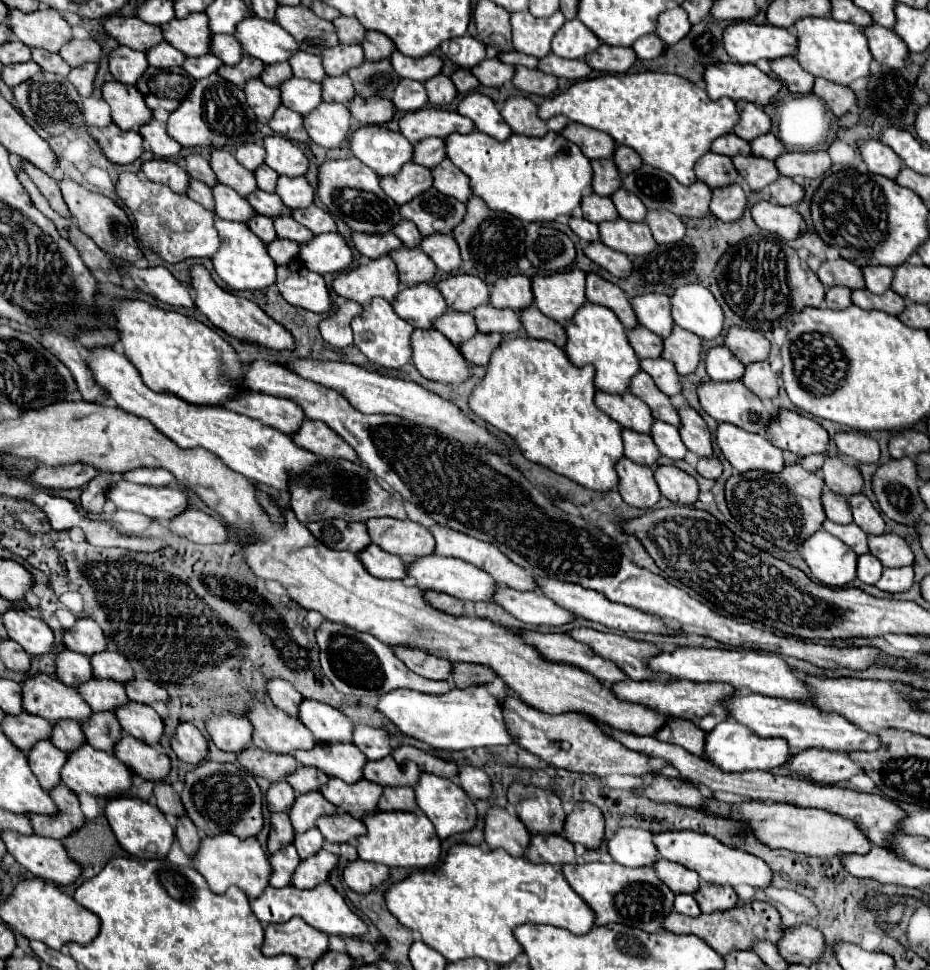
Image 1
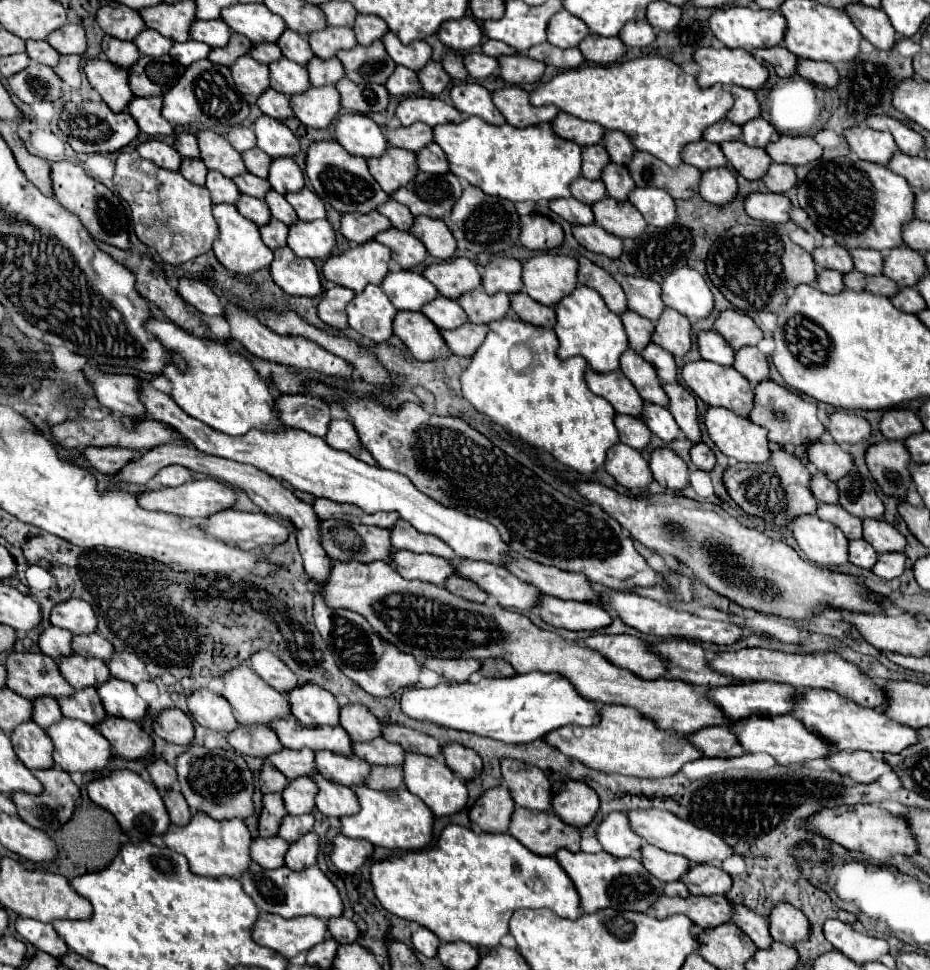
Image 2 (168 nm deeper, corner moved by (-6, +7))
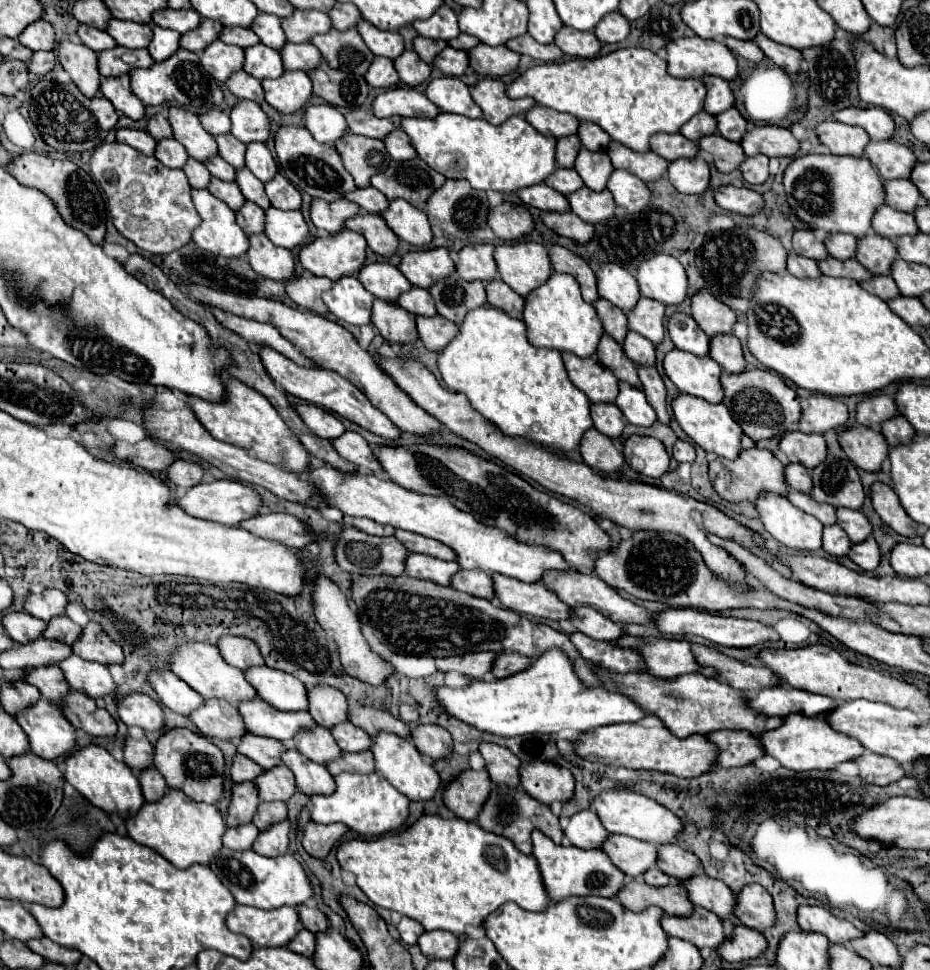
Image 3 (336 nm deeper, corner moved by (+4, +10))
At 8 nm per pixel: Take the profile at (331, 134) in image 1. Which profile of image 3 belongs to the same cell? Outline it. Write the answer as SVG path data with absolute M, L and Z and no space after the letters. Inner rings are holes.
M285 71L285 77L261 81L265 89L265 101L279 113L297 113L307 107L313 97L313 83L303 71Z

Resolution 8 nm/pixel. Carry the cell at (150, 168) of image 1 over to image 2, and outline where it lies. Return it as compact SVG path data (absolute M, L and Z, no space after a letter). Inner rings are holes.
M161 140L141 142L141 144L137 146L137 152L139 152L141 158L151 160L151 162L157 164L159 168L167 168L167 170L173 170L173 172L179 170L179 164L181 164L179 152L177 152L173 146L161 142Z

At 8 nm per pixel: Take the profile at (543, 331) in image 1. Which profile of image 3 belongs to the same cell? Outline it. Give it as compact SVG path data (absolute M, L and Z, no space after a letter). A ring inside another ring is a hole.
M495 279L495 281L487 283L485 289L487 289L487 301L489 301L493 307L497 307L497 309L501 309L501 311L507 311L507 313L511 313L511 311L523 313L523 309L525 309L525 299L523 299L521 295L517 295L505 281Z

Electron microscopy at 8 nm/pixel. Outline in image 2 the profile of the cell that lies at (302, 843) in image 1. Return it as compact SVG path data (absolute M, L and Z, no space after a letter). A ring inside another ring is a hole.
M303 814L303 816L285 816L283 822L281 822L281 828L277 832L277 836L281 836L283 840L287 842L293 842L297 840L299 836L307 834L313 830L313 816L311 814Z

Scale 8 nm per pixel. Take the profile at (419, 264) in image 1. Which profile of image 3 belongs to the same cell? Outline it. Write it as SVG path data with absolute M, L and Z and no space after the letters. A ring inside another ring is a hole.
M361 211L357 217L349 219L345 227L361 233L367 239L367 245L383 257L391 257L399 247L399 237L387 227L381 215L373 215L373 213L363 215Z

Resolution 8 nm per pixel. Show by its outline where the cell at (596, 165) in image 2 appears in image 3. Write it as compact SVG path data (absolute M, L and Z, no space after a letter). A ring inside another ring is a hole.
M569 135L569 137L557 139L557 163L559 163L559 167L573 169L577 153L581 151L581 147L583 145L581 145L577 135Z

